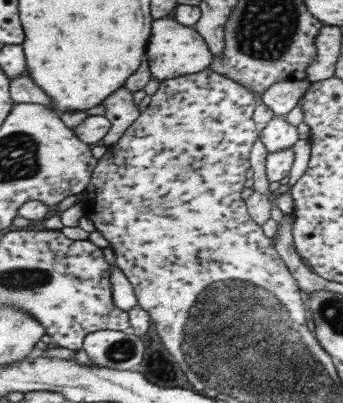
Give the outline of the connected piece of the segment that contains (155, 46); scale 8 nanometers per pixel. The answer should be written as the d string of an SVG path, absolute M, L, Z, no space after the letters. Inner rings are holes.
M160 18L154 21L154 37L150 39L149 67L153 77L169 80L175 77L205 72L211 68L215 56L205 37L193 26L182 25L173 19Z

